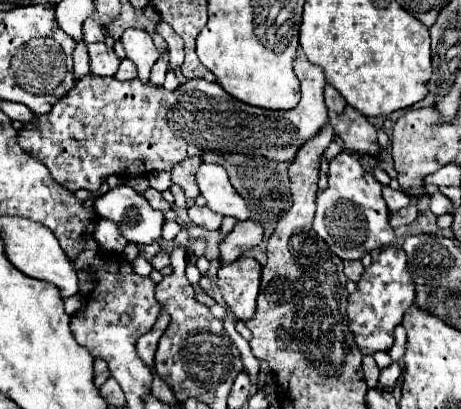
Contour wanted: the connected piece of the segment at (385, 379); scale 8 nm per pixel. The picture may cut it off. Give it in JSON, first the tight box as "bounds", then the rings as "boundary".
{"bounds":[379,363,400,388],"boundary":[[[393,363],[389,367],[381,370],[381,374],[379,376],[379,384],[383,386],[383,388],[394,387],[400,375],[400,366],[397,363]]]}

